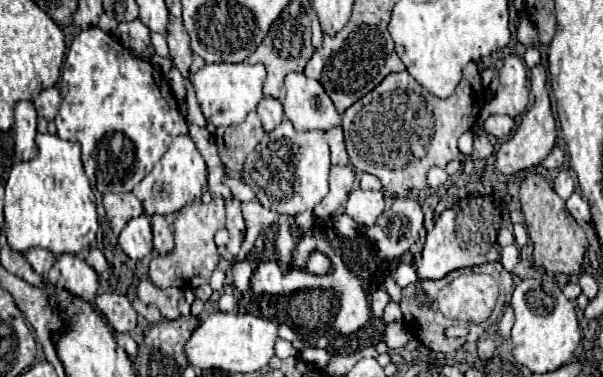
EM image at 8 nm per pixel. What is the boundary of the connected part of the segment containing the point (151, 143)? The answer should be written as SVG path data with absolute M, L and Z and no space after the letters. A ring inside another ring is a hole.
M99 27L83 29L73 39L67 57L59 81L63 101L55 117L57 135L81 145L83 169L99 193L133 191L171 141L187 133L185 121L177 115L177 99L163 81L155 81L149 61L133 57Z

